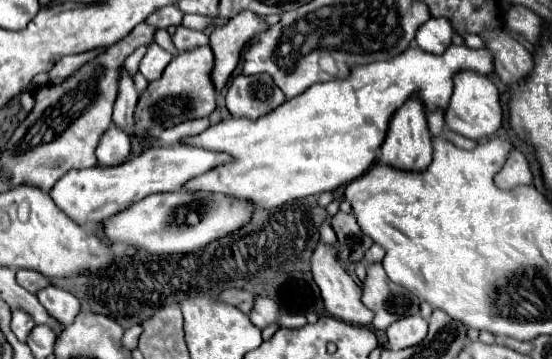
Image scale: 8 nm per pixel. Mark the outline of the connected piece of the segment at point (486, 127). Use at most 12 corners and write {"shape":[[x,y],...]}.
{"shape":[[459,71],[445,109],[447,129],[483,139],[501,127],[497,87]]}

